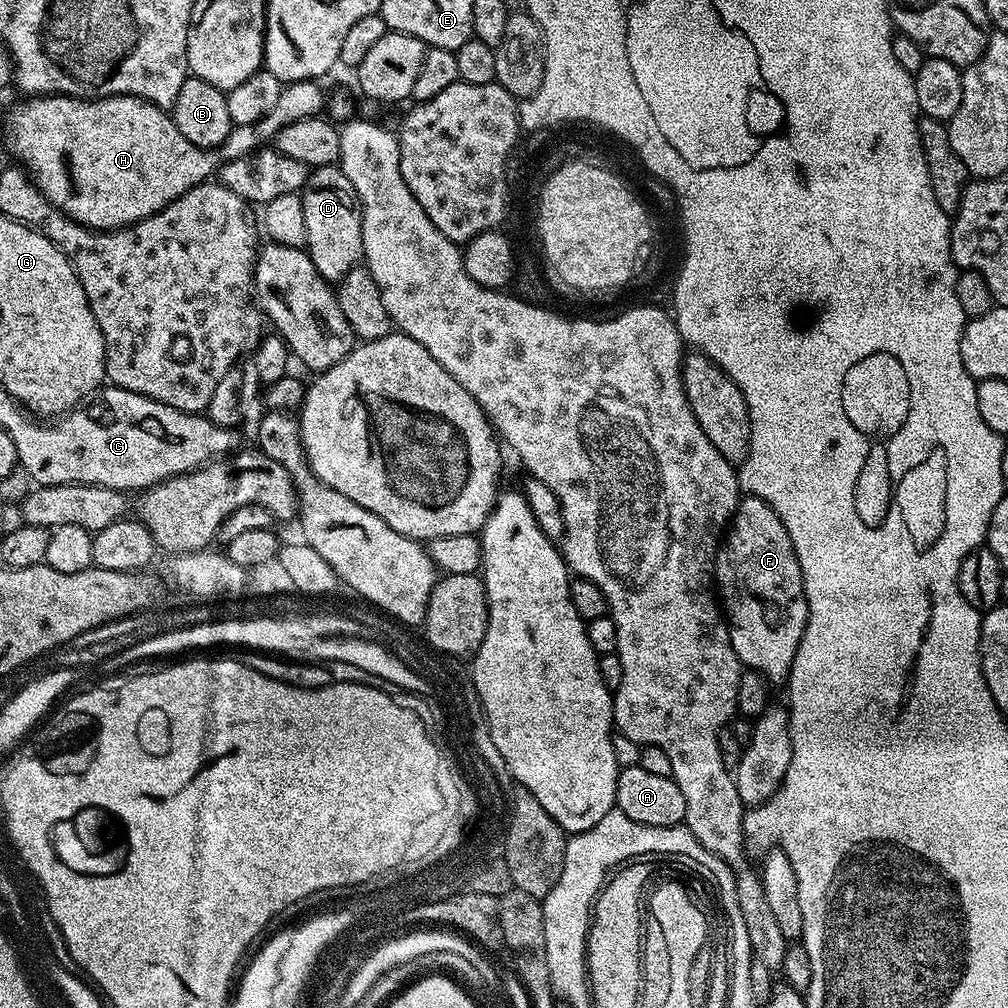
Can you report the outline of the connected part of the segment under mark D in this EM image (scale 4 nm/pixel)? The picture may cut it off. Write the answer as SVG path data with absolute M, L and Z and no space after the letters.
M327 164L311 169L299 198L302 202L302 215L306 218L308 257L324 280L339 282L361 263L364 255L360 200L356 197L354 186L339 166Z

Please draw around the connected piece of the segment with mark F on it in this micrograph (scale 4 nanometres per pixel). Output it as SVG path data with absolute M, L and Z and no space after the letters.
M745 495L732 515L730 527L716 550L716 567L714 584L726 613L726 623L730 642L734 646L734 654L738 654L741 665L753 672L761 672L769 685L783 685L792 673L794 654L798 654L798 642L802 642L802 634L808 621L808 603L804 593L802 570L798 566L798 558L794 546L790 542L790 534L786 534L786 526L782 526L782 518L774 514L774 510L762 498Z

